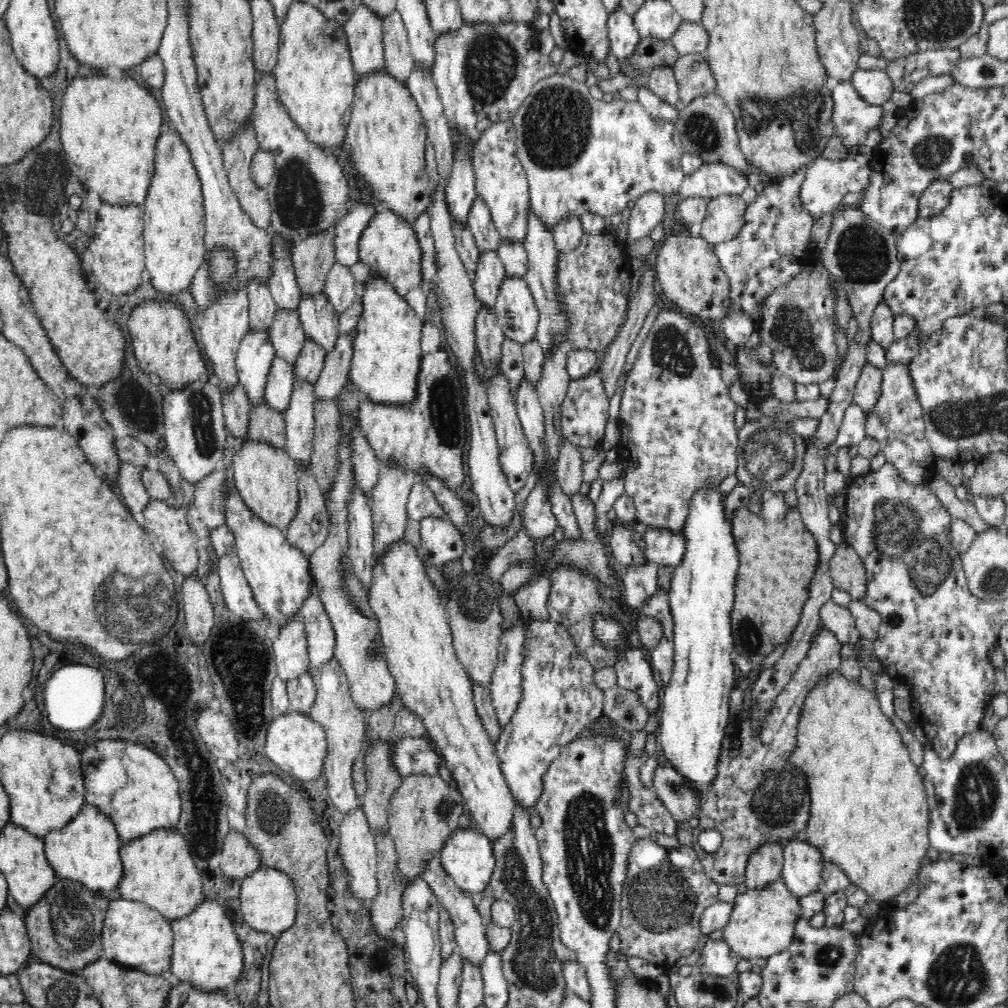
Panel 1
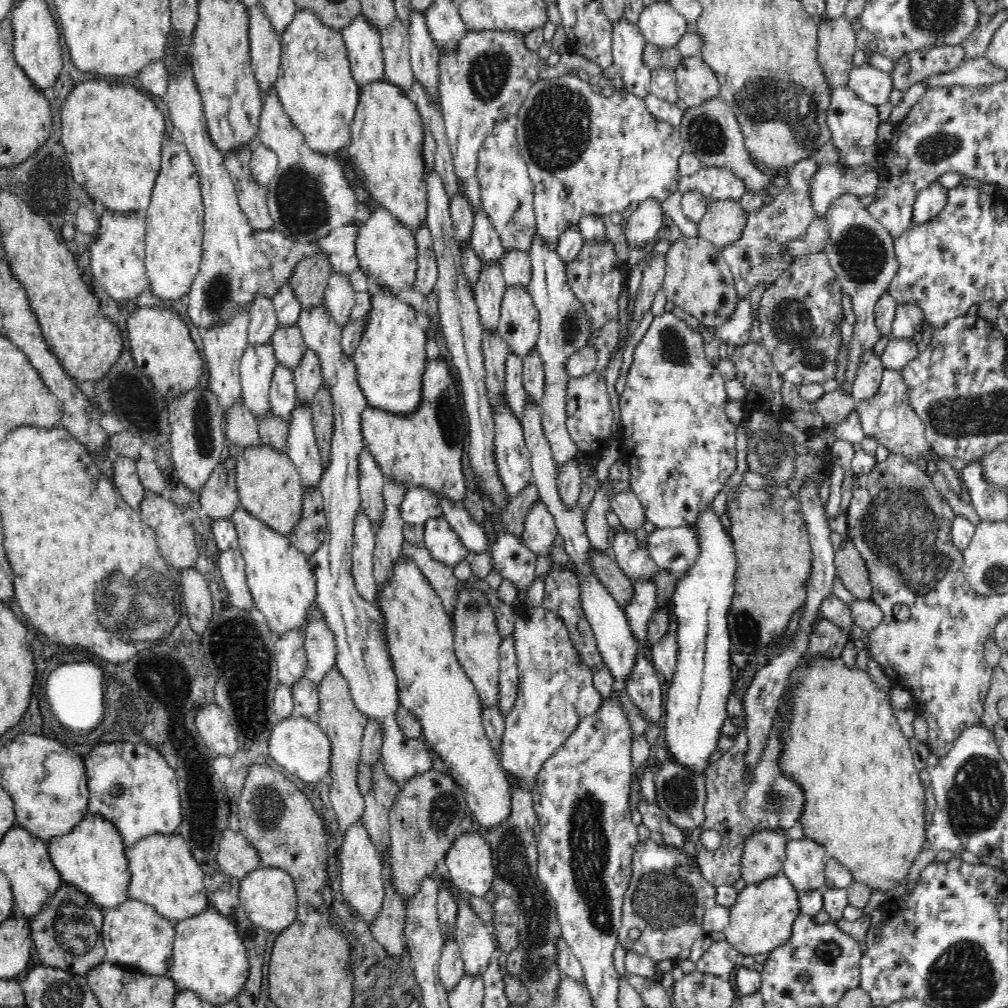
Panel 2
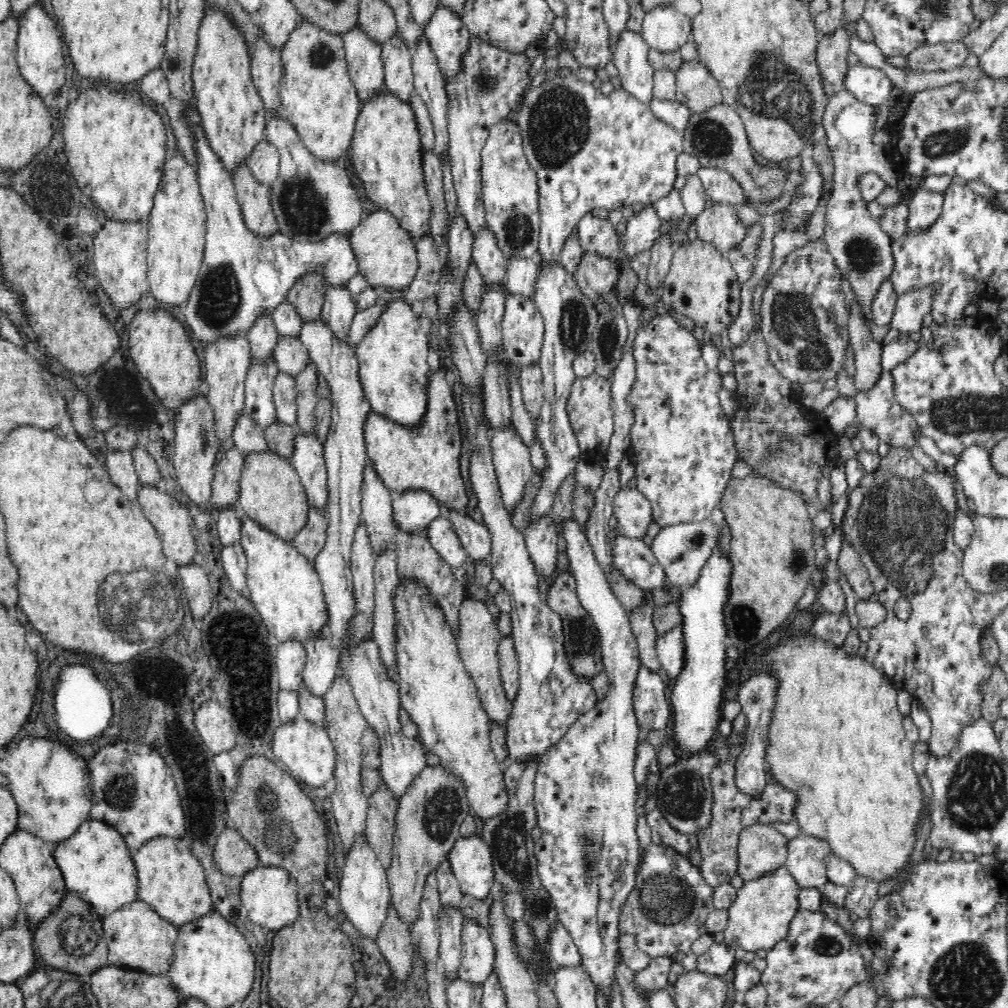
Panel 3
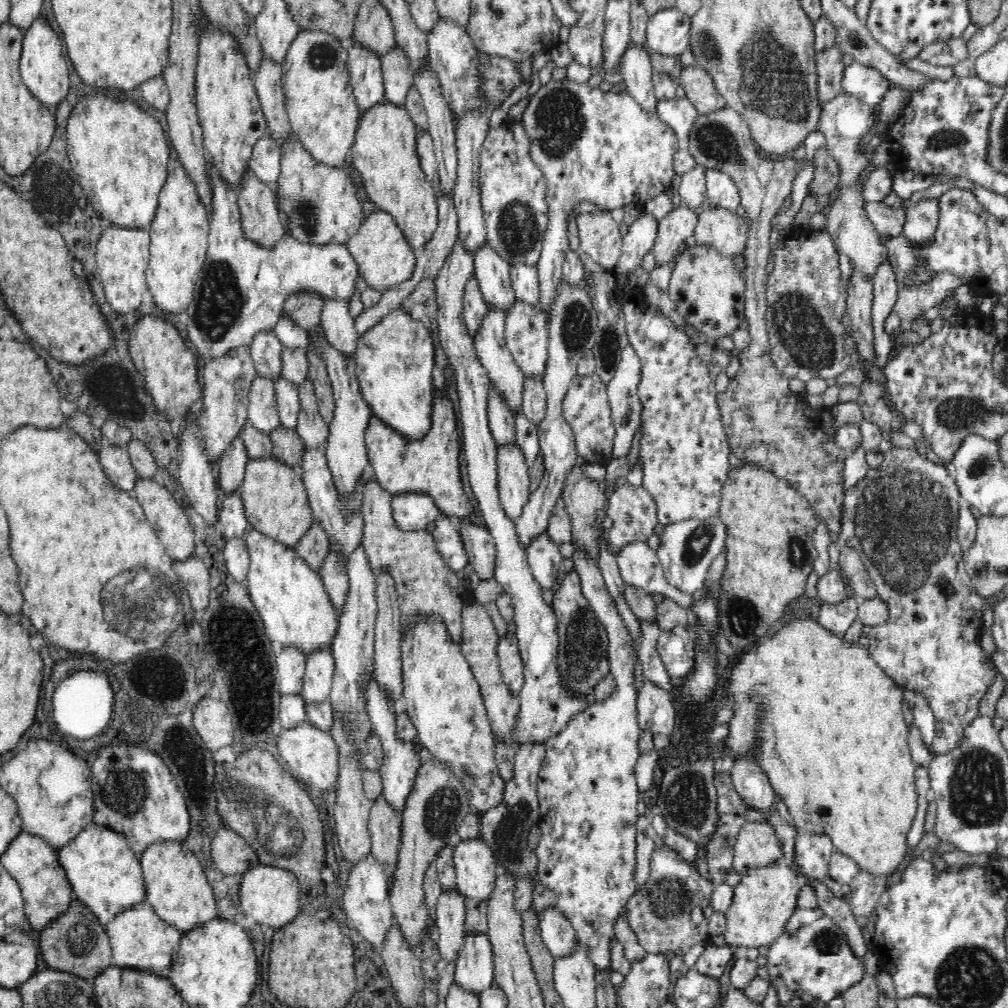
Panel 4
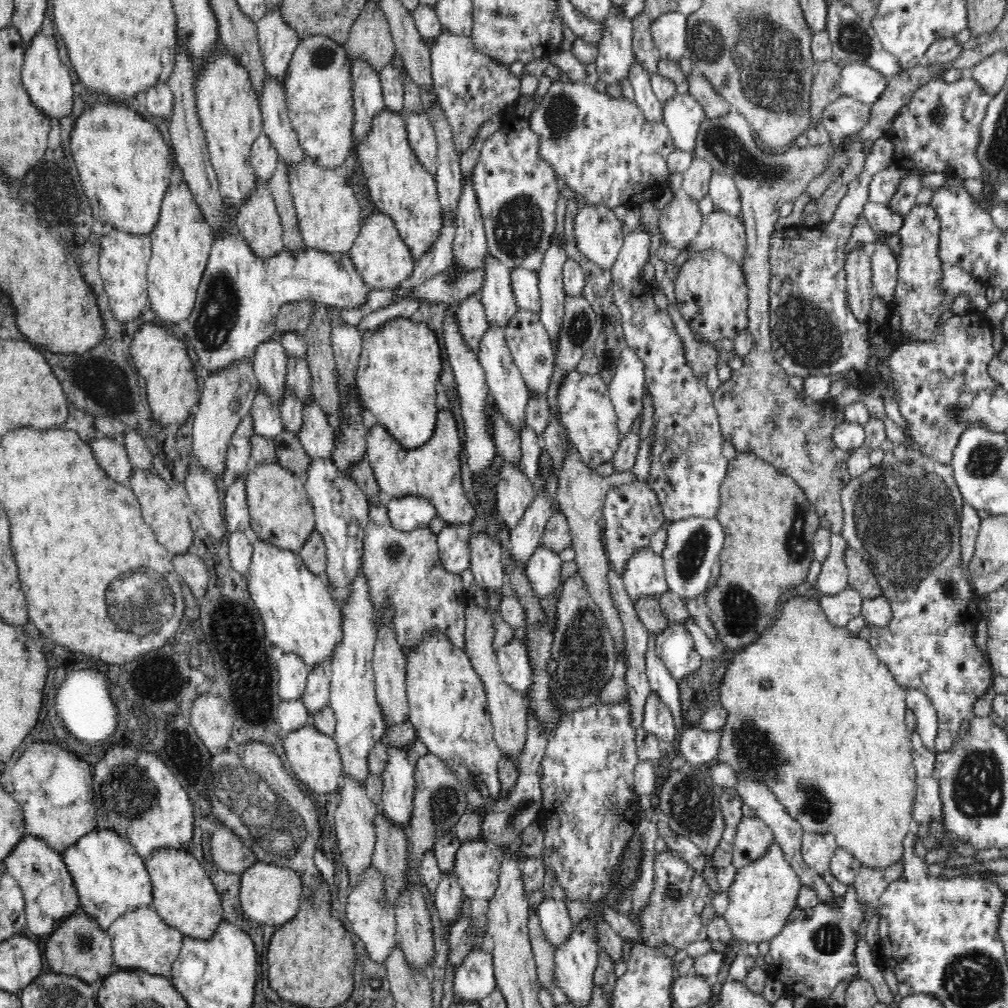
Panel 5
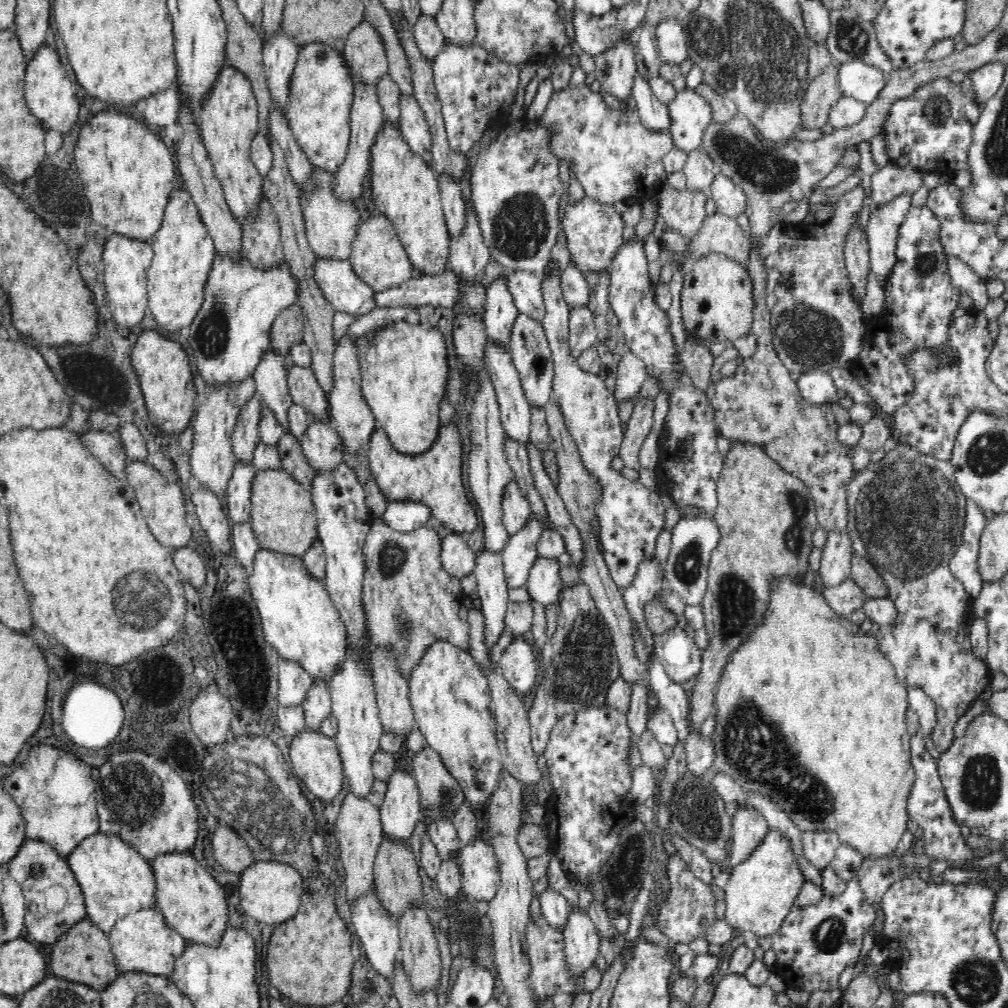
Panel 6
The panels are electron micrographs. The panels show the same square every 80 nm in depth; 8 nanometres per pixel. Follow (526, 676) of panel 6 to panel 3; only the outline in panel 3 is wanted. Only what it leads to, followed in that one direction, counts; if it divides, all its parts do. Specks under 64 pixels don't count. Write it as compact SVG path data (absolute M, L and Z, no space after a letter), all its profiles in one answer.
M503 637L498 647L499 672L504 692L510 701L515 699L519 688L519 665L513 639Z

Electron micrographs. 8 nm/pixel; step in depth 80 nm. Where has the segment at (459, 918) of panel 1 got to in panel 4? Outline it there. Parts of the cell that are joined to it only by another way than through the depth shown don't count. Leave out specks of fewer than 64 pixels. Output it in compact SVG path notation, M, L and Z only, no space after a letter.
M466 932L455 964L454 983L471 992L484 992L495 980L493 968L493 948L487 933Z

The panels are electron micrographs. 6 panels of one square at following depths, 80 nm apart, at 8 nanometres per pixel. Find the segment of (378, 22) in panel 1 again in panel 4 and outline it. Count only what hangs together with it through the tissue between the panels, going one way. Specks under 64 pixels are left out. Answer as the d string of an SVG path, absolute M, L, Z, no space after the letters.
M353 38L345 41L349 79L360 114L374 108L385 99L381 58L373 50L357 44Z

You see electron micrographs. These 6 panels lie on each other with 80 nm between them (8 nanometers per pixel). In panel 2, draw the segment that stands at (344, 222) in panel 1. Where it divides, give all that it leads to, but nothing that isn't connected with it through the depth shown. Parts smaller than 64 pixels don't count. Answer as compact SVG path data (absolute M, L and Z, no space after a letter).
M170 28L169 34L168 34L168 38L166 38L166 45L164 48L164 57L165 59L170 59L170 61L172 61L172 64L170 64L170 69L169 69L169 73L168 73L168 86L166 86L166 94L164 94L164 100L165 100L165 104L168 106L168 111L170 111L170 119L172 119L172 125L174 125L174 128L177 128L180 132L182 132L182 136L184 137L184 142L183 144L186 146L188 153L190 154L191 157L191 161L193 162L193 165L196 168L196 173L197 173L197 178L199 179L199 186L201 189L201 195L203 196L203 205L205 208L205 214L204 214L204 218L203 218L203 256L202 256L202 262L201 262L201 266L200 266L200 272L198 272L198 274L196 275L196 278L194 278L194 282L192 282L192 286L190 286L190 290L189 290L189 294L188 296L188 316L190 316L192 322L194 322L194 324L196 324L196 326L198 326L200 328L200 330L204 330L206 327L210 327L212 326L212 324L217 324L218 320L229 320L230 318L232 318L232 316L238 311L238 308L242 307L242 304L246 304L248 305L248 310L249 310L249 305L251 303L253 303L254 301L254 296L259 294L262 294L263 296L267 296L267 298L271 298L274 295L274 292L278 291L278 288L282 287L282 284L286 284L286 282L288 282L288 280L292 277L292 272L294 272L294 267L297 266L297 263L301 260L304 259L305 257L308 257L309 255L314 255L315 253L324 253L324 255L330 257L330 267L332 268L332 271L337 271L337 272L343 272L343 274L350 274L350 272L354 272L354 270L356 270L356 268L359 267L359 261L356 255L356 248L355 248L355 238L357 237L357 230L358 228L360 228L363 224L363 222L361 220L355 219L352 220L352 222L350 222L349 224L346 224L346 226L342 226L342 227L338 227L338 228L334 228L333 231L330 231L328 235L326 235L324 238L319 239L317 242L311 243L310 241L306 242L306 241L296 241L291 237L287 237L282 235L282 233L279 233L276 230L266 230L266 231L262 231L262 230L255 230L255 228L251 227L251 224L249 223L249 221L247 220L247 216L244 214L244 211L241 209L241 206L239 205L239 200L238 197L236 195L235 192L235 185L232 183L232 178L230 177L230 174L228 173L228 169L225 168L225 164L224 164L224 158L225 156L222 155L222 152L218 151L218 148L214 147L214 143L212 143L212 140L210 139L210 134L208 133L208 128L206 125L206 118L204 117L204 108L203 108L203 102L201 97L199 96L199 90L198 87L195 86L195 80L194 80L194 73L193 73L193 69L190 67L190 58L188 58L188 55L183 54L183 52L179 52L179 43L177 42L177 36L175 36L175 31L173 30L173 28Z

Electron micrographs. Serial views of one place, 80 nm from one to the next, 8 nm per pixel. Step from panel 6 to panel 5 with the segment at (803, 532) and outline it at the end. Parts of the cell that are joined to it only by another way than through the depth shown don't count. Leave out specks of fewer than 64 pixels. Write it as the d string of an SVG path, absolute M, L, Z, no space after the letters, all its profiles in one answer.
M754 453L738 454L736 460L729 462L727 473L720 485L720 508L718 509L717 519L721 522L725 532L725 541L722 550L719 552L719 561L721 564L720 578L716 582L714 588L706 593L706 604L710 611L710 620L714 623L714 628L718 631L720 643L722 643L721 653L725 659L734 651L739 651L748 644L752 644L758 640L760 634L766 632L770 628L770 620L774 620L778 616L778 602L782 600L784 594L792 590L792 586L800 587L806 582L806 575L810 568L810 564L814 560L814 547L812 547L814 533L819 527L819 518L814 508L814 504L806 498L805 492L797 485L797 481L790 476L786 476L777 470L774 465L768 464L765 460L760 460Z

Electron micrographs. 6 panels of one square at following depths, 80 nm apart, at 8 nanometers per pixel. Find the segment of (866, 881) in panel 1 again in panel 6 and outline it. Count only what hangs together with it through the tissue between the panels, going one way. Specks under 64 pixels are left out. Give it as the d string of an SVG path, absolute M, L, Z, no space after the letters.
M780 580L774 586L770 611L752 636L731 654L724 674L715 691L716 730L713 738L715 759L713 770L721 770L731 776L745 791L759 792L783 807L794 824L802 831L832 831L837 833L841 843L858 851L862 858L885 859L896 851L904 832L913 827L907 814L907 796L915 781L915 770L911 763L911 736L905 721L907 713L907 688L896 677L896 671L889 658L878 649L876 637L865 634L861 626L851 624L849 618L835 614L833 608L820 592L808 588L806 584L796 584L794 580Z

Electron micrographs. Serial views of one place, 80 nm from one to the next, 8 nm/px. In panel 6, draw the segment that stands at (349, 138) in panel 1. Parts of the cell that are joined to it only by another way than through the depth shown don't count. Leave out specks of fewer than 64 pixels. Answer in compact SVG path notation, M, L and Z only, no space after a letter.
M383 120L381 132L377 133L377 138L371 147L370 171L372 172L372 199L374 199L376 211L391 220L414 270L425 272L426 275L438 275L438 272L448 267L451 240L441 205L441 190L432 168L422 157L412 153L410 146L400 133L399 123L388 123Z

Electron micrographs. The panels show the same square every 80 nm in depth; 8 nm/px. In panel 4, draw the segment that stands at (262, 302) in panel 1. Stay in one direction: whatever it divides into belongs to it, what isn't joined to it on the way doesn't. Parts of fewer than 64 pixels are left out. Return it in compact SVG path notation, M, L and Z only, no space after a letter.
M261 331L253 337L248 345L255 369L260 376L269 376L275 381L281 376L282 357L280 352L283 344L273 331Z

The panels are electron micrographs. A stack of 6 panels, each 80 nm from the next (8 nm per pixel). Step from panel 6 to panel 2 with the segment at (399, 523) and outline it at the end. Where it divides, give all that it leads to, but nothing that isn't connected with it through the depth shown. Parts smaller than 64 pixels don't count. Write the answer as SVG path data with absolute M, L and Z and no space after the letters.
M415 484L407 486L400 510L404 522L415 525L424 525L426 520L438 518L443 514L439 495L430 488Z

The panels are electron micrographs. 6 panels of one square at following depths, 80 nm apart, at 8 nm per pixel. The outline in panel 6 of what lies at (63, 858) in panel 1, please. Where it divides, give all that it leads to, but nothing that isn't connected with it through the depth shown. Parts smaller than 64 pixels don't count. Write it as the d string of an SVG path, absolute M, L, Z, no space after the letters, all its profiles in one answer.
M96 832L66 856L84 895L87 917L110 933L116 920L134 911L156 907L156 880L150 863L130 843L112 832Z

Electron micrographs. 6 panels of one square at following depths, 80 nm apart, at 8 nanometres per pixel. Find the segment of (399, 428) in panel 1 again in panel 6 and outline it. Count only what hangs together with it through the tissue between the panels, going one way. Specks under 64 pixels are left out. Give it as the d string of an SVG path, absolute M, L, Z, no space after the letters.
M452 422L440 424L437 440L418 455L404 455L395 450L387 434L376 428L369 440L368 466L381 488L386 501L417 500L431 508L431 514L438 518L448 531L471 533L478 526L478 516L466 496L462 484L462 440L456 425Z

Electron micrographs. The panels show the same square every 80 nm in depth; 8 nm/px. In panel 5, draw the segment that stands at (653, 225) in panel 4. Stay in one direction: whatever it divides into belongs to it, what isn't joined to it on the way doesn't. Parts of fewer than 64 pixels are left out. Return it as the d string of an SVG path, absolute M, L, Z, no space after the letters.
M640 221L634 231L624 236L618 259L610 269L615 306L622 312L622 338L643 362L644 388L652 400L654 423L650 431L650 470L646 485L660 501L664 522L690 517L714 518L720 508L719 488L729 465L722 453L725 438L706 376L693 373L669 312L658 310L652 296L644 296L648 286L640 280L640 272L649 262L653 235Z

